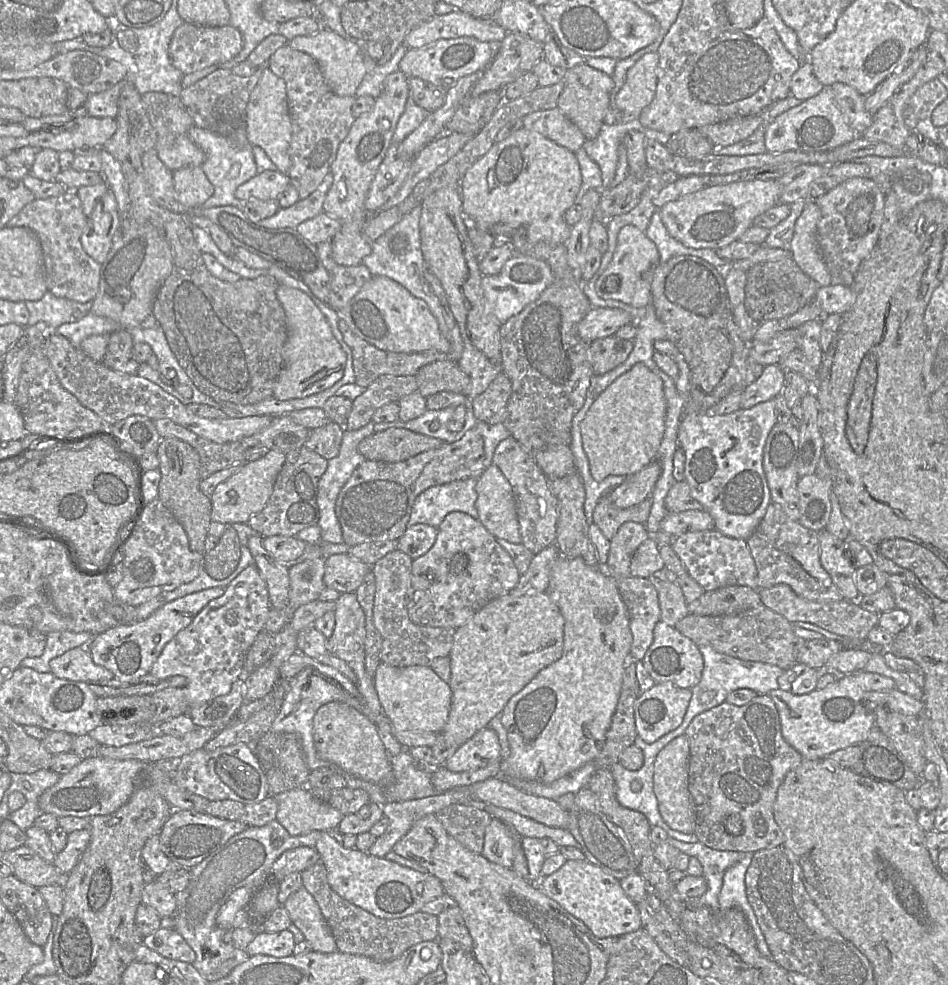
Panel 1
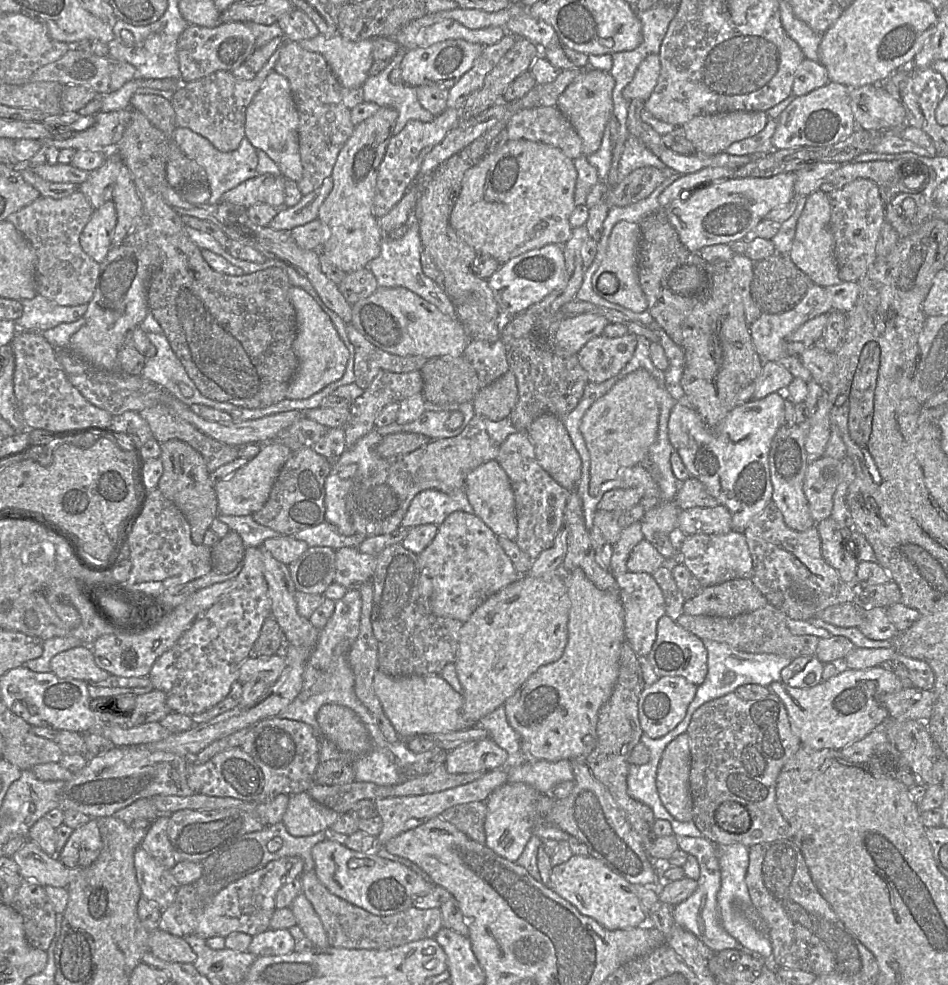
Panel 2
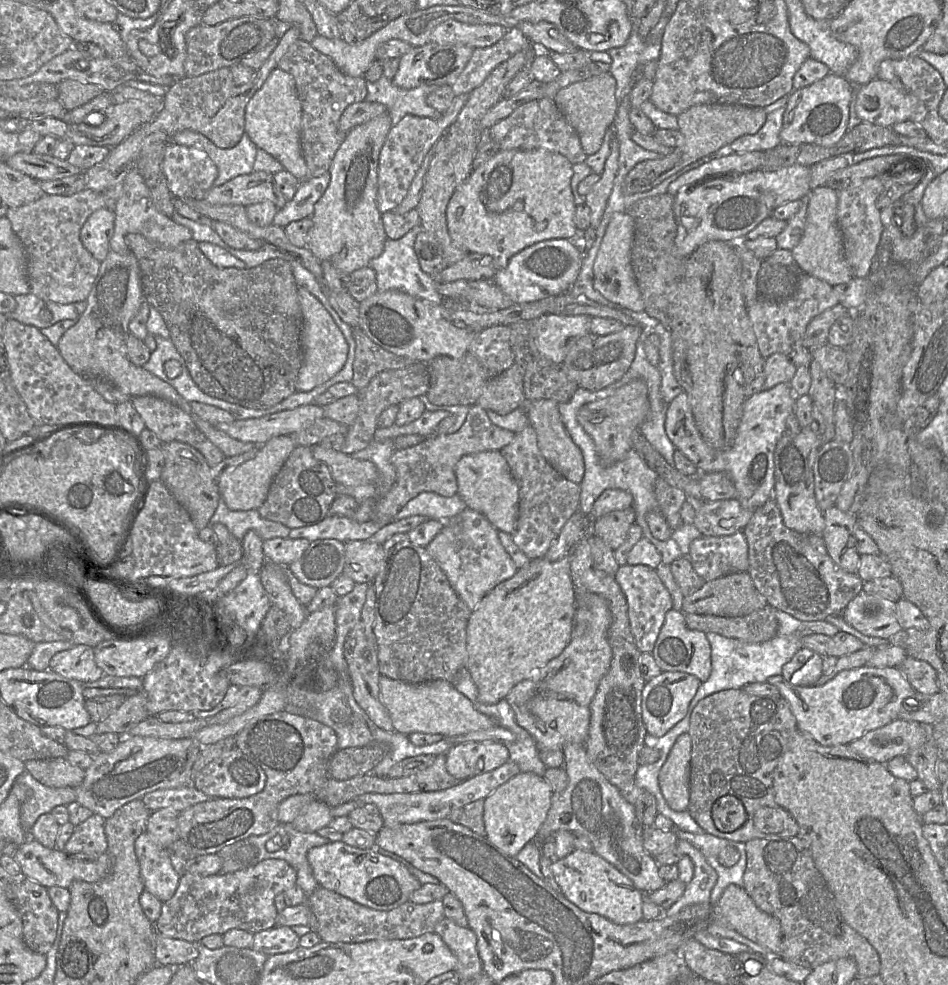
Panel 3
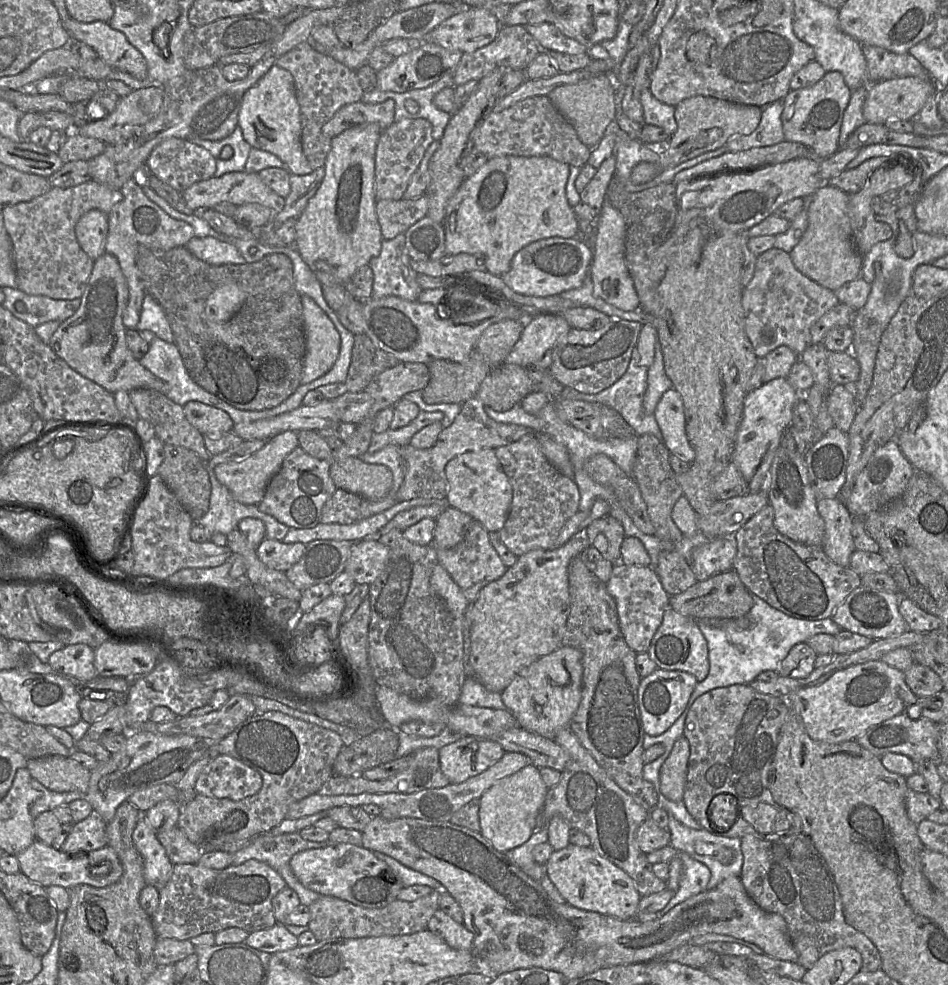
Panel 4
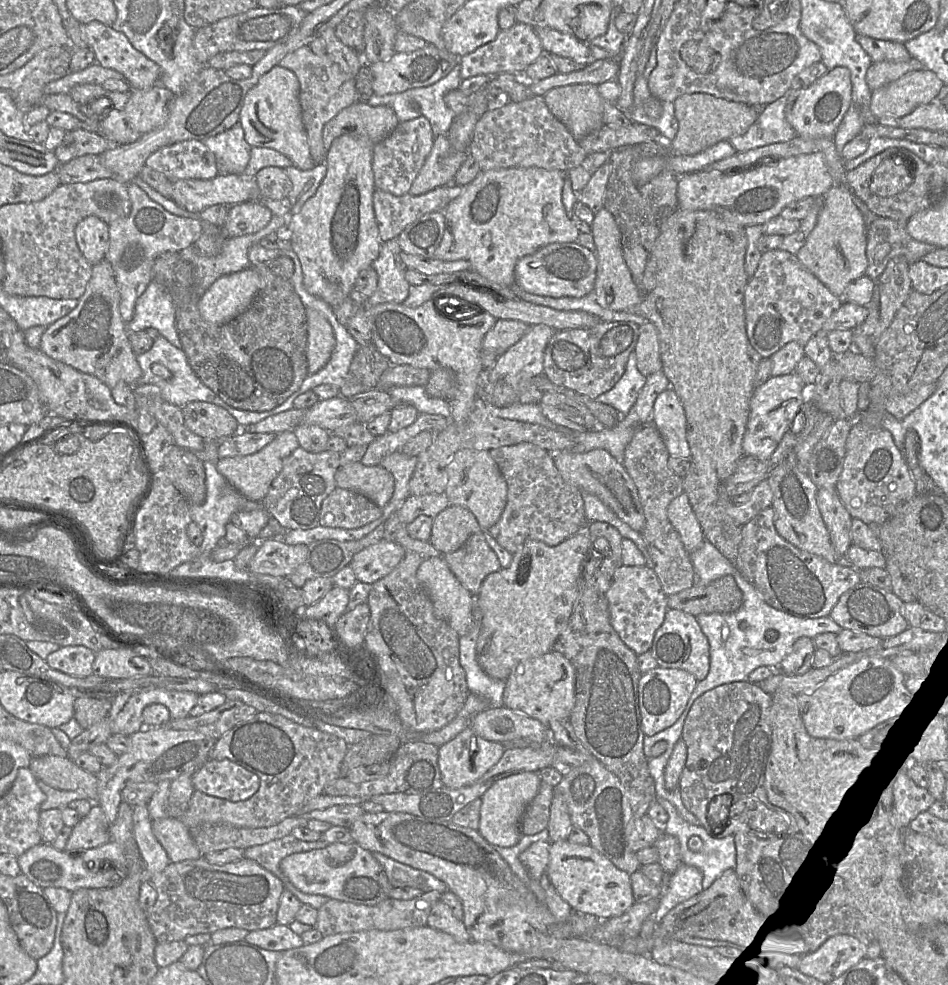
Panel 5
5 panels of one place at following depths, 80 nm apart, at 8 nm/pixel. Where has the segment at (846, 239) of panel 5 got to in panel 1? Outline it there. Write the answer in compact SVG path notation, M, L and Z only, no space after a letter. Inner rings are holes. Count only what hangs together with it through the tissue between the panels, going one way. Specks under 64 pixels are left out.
M806 199L803 211L795 222L789 256L819 287L826 287L831 285L831 277L818 248L817 223L820 219L821 211L814 200L815 199Z

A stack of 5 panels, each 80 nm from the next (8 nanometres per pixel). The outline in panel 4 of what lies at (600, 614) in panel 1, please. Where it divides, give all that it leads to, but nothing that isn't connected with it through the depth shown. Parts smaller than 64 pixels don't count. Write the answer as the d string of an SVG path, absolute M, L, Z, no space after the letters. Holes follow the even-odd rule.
M562 646L515 676L501 697L520 728L554 739L560 729L570 726L582 698L582 659L579 649Z

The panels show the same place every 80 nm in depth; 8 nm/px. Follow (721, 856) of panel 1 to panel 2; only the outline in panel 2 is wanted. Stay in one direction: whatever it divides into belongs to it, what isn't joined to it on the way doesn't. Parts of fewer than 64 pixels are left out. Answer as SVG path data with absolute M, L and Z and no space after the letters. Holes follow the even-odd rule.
M676 836L679 849L697 859L699 878L695 892L683 902L672 907L674 921L683 929L692 933L713 952L737 949L746 950L734 937L723 928L717 904L717 894L721 886L721 872L716 844L704 837Z

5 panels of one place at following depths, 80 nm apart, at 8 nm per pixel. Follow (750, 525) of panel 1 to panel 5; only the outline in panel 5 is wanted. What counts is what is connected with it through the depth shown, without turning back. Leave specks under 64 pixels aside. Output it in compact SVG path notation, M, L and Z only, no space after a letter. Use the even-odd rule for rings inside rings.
M796 373L771 376L764 384L756 387L750 400L750 414L742 441L744 456L768 460L808 398L808 387ZM669 386L655 400L652 423L659 431L670 455L690 458L691 451L686 438L686 416L682 403Z

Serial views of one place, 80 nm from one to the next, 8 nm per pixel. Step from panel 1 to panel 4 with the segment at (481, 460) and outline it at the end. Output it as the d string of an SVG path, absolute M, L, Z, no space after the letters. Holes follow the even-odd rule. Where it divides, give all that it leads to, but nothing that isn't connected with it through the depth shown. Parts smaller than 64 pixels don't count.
M478 396L467 400L461 405L461 411L453 423L438 435L433 446L417 449L409 445L401 447L401 457L405 464L404 481L397 492L397 502L415 498L446 500L449 492L445 474L447 463L459 454L481 449L496 449L518 441L527 434L537 435L531 428L517 424L506 424L490 418Z

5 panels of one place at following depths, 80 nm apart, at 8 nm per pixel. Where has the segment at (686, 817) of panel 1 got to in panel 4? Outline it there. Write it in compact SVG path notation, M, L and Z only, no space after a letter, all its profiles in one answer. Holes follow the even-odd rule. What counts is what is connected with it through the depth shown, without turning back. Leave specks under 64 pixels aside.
M682 736L676 740L668 758L661 766L660 790L671 801L683 800L689 755L689 742Z

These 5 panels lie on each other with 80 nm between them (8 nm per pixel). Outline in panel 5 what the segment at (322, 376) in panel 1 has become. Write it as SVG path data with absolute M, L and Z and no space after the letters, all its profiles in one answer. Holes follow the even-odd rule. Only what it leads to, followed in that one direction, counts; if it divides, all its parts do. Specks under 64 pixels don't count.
M305 308L305 315L307 372L314 374L327 364L336 342L330 323L319 311Z

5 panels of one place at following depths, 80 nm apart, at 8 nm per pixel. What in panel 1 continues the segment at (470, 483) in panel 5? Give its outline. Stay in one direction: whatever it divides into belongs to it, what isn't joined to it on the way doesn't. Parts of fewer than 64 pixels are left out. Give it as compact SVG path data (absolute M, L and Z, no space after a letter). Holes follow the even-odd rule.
M491 464L479 476L475 507L480 523L495 537L513 544L522 541L512 487L500 469Z

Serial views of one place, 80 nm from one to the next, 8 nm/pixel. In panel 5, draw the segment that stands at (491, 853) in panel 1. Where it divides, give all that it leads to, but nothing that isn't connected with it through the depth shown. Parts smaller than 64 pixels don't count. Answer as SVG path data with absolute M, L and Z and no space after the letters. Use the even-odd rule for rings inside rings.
M522 772L496 781L482 796L479 833L492 846L511 847L522 836L520 822L526 807L537 795L541 777L537 772Z

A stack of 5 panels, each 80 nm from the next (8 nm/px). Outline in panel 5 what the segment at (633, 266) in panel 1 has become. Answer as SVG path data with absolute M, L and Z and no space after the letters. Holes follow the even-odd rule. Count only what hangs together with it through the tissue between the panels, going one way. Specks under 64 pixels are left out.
M601 208L595 213L591 228L596 246L595 255L597 260L594 283L596 302L605 309L615 311L633 310L641 302L644 295L635 284L631 272L624 260L621 232L613 215L606 208Z

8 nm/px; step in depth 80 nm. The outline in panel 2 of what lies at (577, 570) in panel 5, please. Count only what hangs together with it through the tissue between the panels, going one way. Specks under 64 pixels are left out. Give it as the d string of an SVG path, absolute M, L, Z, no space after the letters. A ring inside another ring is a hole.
M564 572L555 575L543 576L540 578L529 575L521 575L519 579L512 584L501 589L483 602L462 625L459 631L457 659L454 662L458 679L463 688L464 703L462 707L463 729L468 729L478 725L479 721L486 715L492 713L506 700L510 698L517 689L540 667L553 663L561 658L568 642L568 621L571 602L568 596Z

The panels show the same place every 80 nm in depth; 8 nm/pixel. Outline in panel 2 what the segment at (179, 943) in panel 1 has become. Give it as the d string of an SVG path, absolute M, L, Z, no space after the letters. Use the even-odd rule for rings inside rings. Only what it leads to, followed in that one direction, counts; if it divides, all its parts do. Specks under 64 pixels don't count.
M157 929L150 933L149 950L159 959L167 962L194 963L197 954L184 937Z

